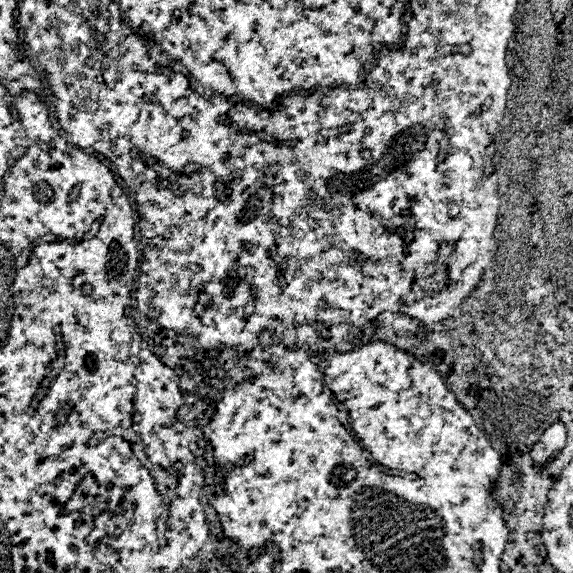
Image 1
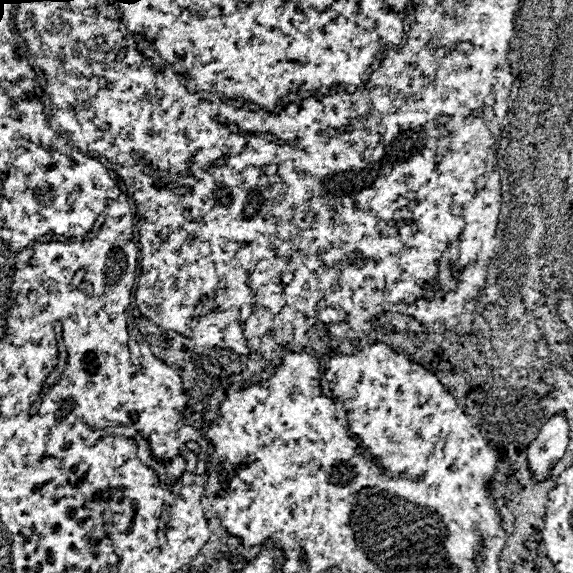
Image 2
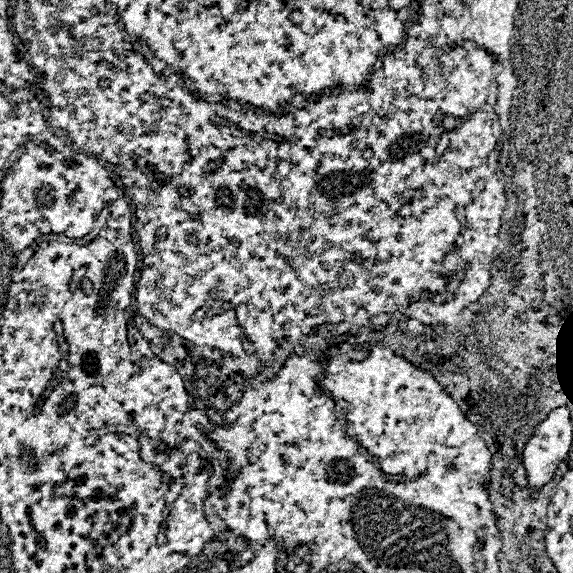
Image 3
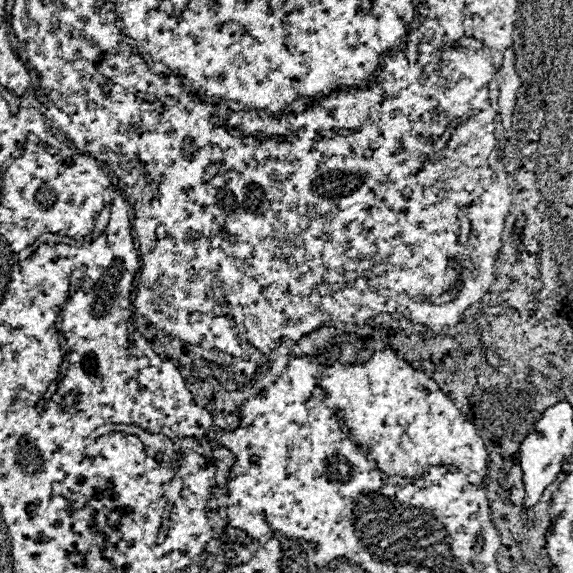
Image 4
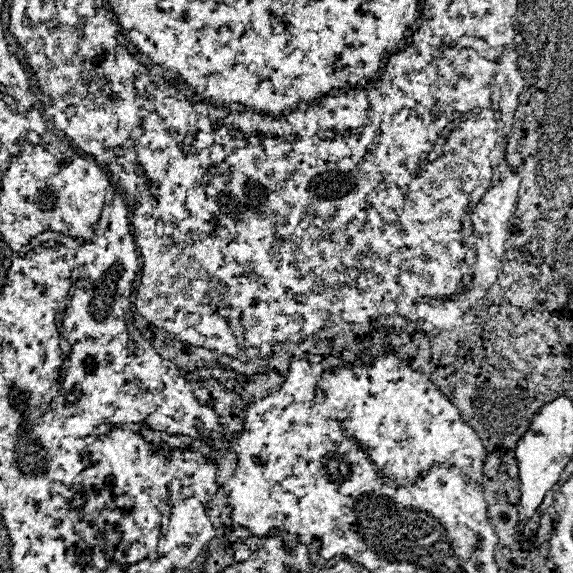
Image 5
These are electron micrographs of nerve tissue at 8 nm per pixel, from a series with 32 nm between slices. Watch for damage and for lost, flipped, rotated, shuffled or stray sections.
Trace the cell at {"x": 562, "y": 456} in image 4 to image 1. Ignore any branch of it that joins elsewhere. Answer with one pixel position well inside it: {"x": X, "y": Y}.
{"x": 554, "y": 439}

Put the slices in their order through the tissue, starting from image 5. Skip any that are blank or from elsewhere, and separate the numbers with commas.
5, 4, 3, 2, 1

